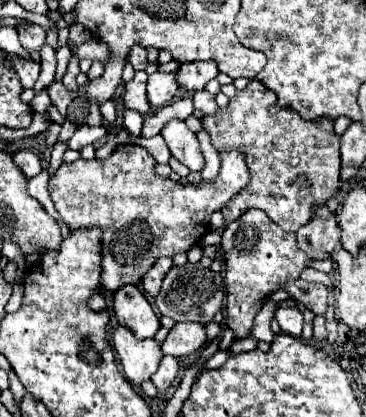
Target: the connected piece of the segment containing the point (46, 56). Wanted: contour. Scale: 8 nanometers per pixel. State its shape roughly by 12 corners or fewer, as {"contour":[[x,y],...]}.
{"contour":[[41,49],[41,73],[33,88],[39,94],[54,81],[56,51]]}

